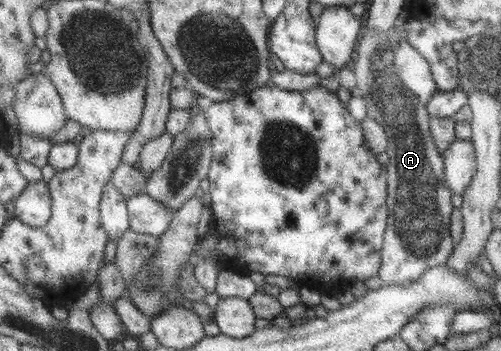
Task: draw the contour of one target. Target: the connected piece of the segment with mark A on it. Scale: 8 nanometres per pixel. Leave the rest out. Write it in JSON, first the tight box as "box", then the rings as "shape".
{"box":[353,22,456,285],"shape":[[[399,22],[391,32],[380,33],[380,36],[377,30],[368,31],[359,44],[359,61],[354,69],[358,75],[358,87],[353,90],[353,95],[364,97],[369,106],[369,117],[373,117],[385,127],[391,143],[387,152],[390,156],[388,204],[392,217],[386,234],[384,266],[380,276],[384,285],[407,285],[419,281],[431,268],[448,264],[456,249],[452,230],[456,210],[453,205],[455,192],[446,188],[448,183],[446,157],[437,145],[436,136],[432,133],[433,117],[428,108],[440,87],[435,79],[433,64],[421,54],[419,49],[407,41],[403,26],[404,23]]]}

